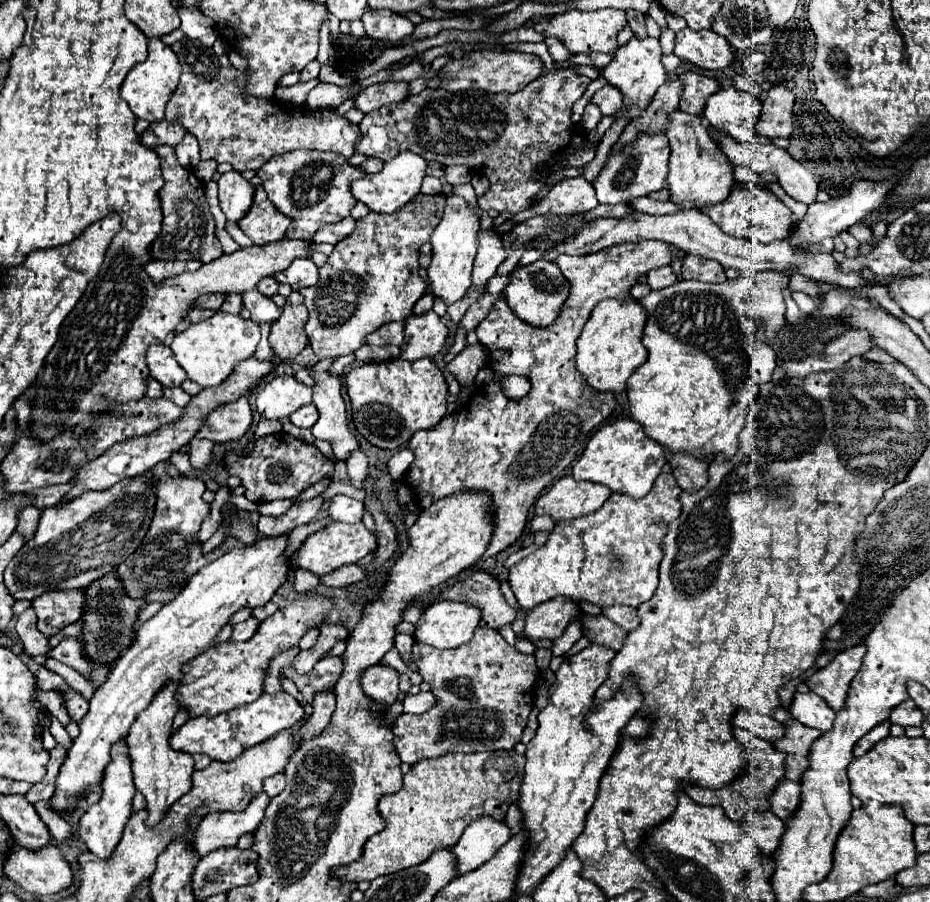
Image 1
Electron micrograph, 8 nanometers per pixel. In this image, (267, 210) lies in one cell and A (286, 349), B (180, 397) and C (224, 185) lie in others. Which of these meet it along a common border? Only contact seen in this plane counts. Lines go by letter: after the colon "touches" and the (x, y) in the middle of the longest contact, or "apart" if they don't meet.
A: apart
B: apart
C: touches (251, 206)

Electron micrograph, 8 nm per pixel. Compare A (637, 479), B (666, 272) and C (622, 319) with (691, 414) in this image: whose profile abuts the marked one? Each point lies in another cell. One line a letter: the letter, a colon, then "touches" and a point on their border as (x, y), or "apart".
A: touches (647, 434)
B: touches (663, 288)
C: touches (642, 343)

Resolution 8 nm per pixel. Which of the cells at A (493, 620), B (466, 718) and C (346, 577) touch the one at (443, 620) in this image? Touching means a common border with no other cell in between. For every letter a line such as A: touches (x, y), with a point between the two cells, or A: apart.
A: touches (465, 602)
B: touches (447, 648)
C: apart

